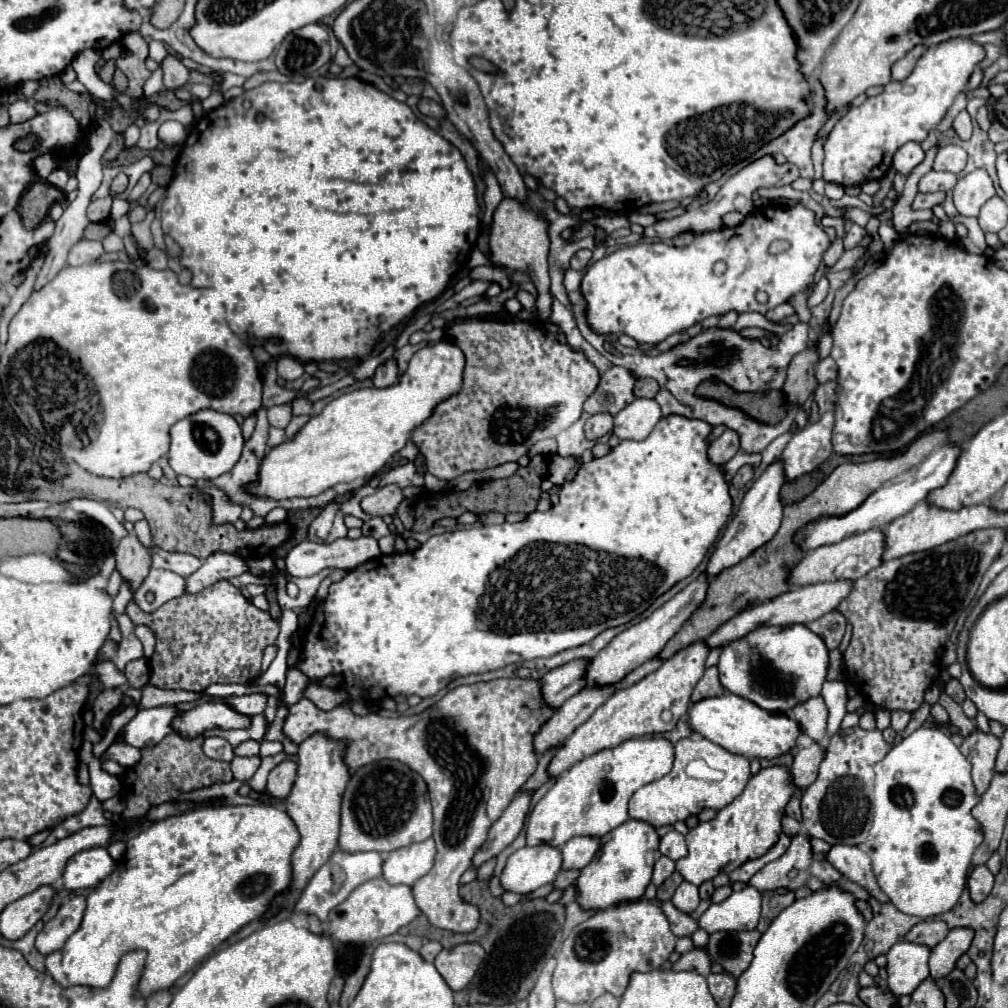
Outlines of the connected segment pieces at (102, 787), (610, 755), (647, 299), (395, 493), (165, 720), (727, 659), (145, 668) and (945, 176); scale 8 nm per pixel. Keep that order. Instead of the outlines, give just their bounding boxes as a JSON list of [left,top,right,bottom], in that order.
[[80,740,118,802],[526,736,674,846],[582,204,830,344],[360,484,404,516],[124,706,182,748],[718,626,828,712],[124,658,150,688],[920,170,958,192]]

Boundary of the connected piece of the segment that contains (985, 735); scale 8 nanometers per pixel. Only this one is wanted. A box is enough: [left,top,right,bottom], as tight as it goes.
[960,730,1000,794]

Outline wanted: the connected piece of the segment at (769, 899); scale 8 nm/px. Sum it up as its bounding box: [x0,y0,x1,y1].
[758,892,794,932]

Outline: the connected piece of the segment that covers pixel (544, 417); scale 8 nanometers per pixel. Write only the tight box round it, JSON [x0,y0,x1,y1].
[412,320,600,482]

